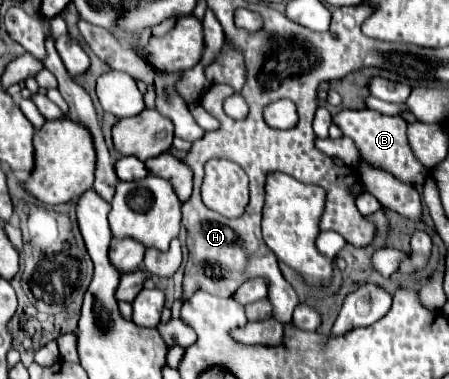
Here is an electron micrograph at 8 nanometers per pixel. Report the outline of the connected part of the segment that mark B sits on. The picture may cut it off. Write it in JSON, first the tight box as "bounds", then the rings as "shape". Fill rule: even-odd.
{"bounds":[333,109,429,185],"shape":[[[343,109],[333,115],[333,123],[341,129],[341,133],[353,139],[359,149],[359,159],[371,167],[379,167],[403,183],[409,185],[425,185],[429,169],[425,169],[419,159],[413,155],[407,141],[407,123],[401,117],[383,115],[373,109]]]}

